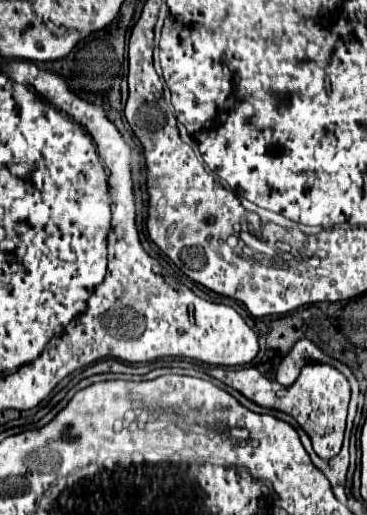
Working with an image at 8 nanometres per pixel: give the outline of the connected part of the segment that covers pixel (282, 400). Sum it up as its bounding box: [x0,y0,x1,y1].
[222,363,350,459]

